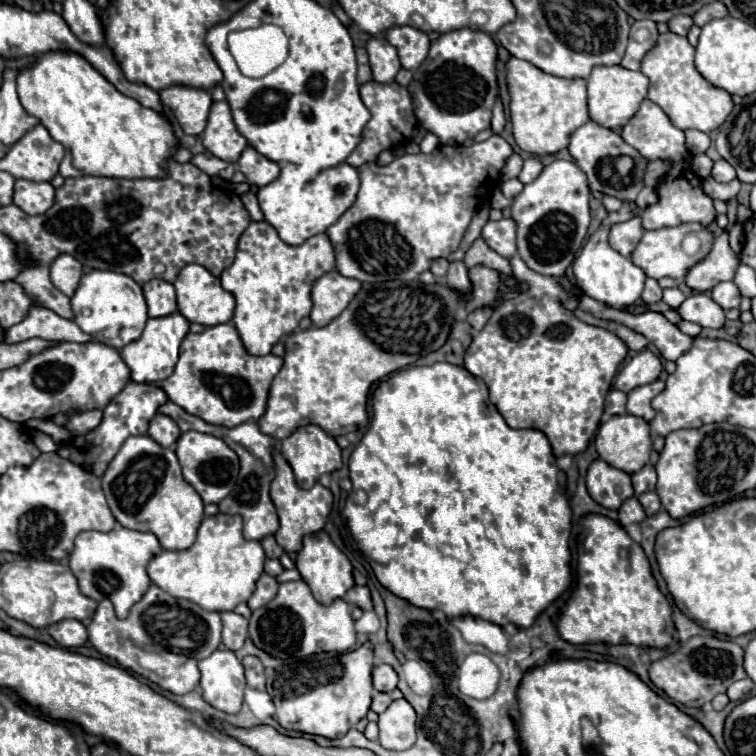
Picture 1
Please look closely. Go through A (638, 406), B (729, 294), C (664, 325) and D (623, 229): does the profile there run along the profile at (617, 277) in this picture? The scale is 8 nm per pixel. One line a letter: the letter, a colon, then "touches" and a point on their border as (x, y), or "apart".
A: apart
B: apart
C: touches (601, 301)
D: touches (608, 236)

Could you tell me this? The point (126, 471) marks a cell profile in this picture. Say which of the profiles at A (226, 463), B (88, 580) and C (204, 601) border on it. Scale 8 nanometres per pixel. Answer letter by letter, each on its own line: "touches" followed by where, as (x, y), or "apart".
A: touches (184, 477)
B: touches (143, 531)
C: touches (187, 547)

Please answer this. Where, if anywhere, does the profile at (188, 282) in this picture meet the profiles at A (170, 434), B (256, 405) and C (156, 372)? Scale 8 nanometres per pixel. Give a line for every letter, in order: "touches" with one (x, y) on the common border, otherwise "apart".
A: apart
B: touches (218, 323)
C: touches (184, 316)

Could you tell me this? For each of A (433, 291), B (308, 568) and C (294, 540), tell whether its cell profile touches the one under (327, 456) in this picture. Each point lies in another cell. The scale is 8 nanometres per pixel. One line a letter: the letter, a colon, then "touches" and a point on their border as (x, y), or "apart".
A: touches (306, 425)
B: apart
C: touches (294, 474)

